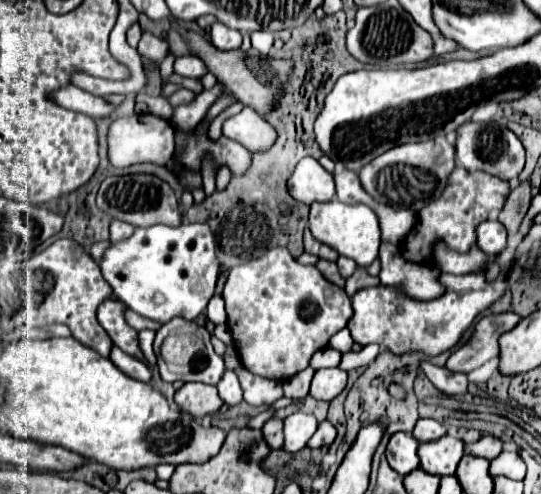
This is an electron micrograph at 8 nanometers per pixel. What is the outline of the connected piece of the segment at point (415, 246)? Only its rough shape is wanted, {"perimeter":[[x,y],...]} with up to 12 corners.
{"perimeter":[[456,167],[418,213],[400,251],[428,263],[442,239],[456,251],[502,209],[516,183]]}

